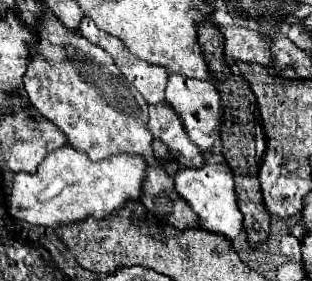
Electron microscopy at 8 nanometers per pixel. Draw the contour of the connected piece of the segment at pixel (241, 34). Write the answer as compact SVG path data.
M217 25L223 33L223 59L227 65L235 61L249 63L273 63L271 45L273 39L269 35L261 35L259 31L241 27L241 25Z

